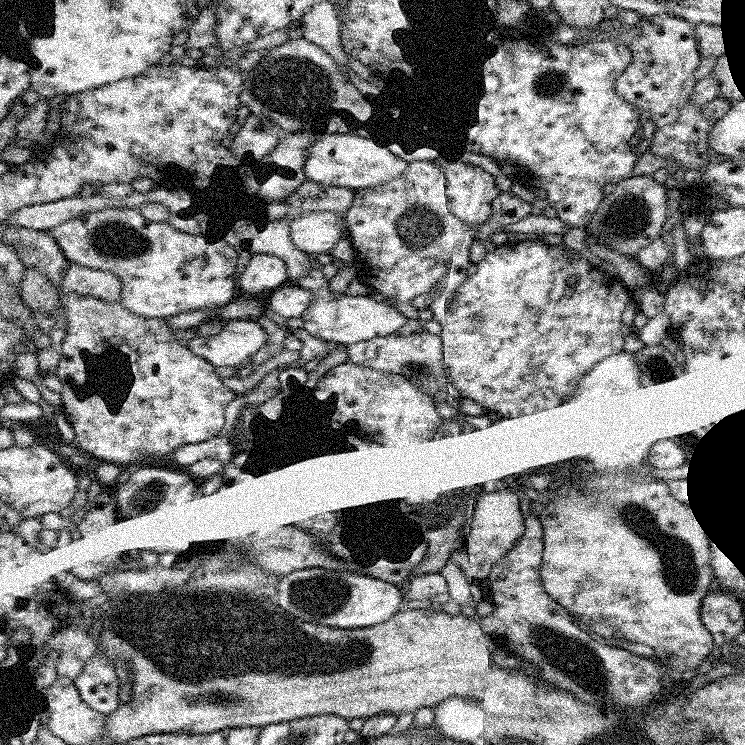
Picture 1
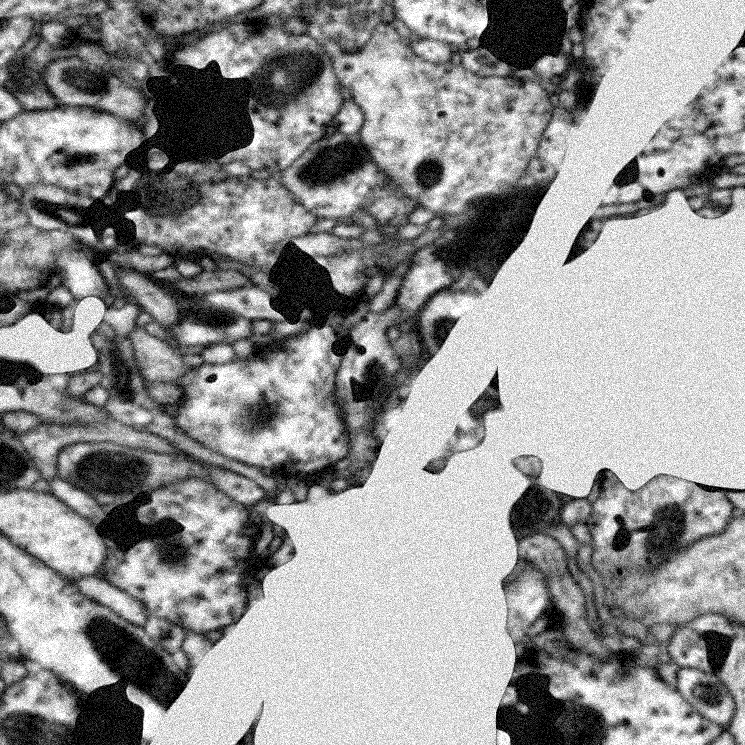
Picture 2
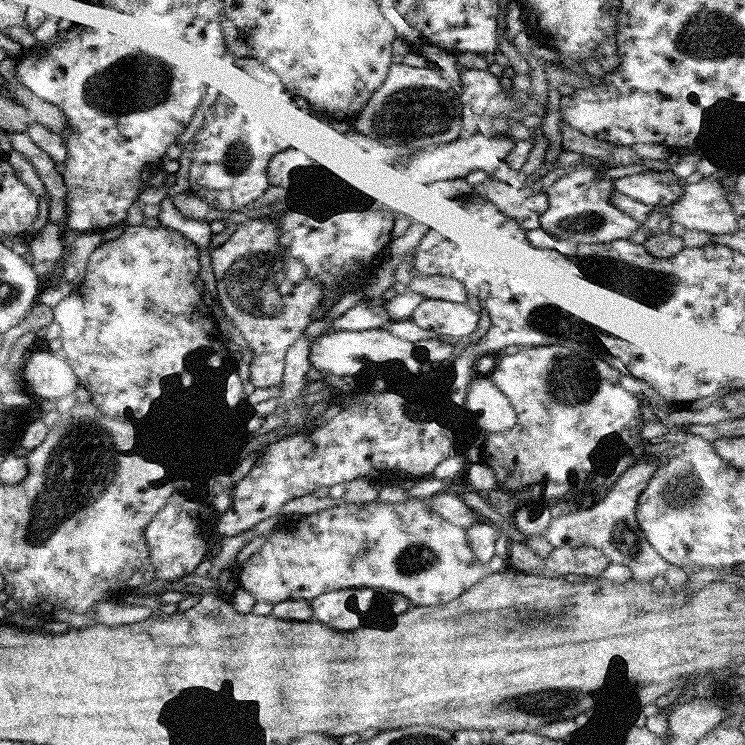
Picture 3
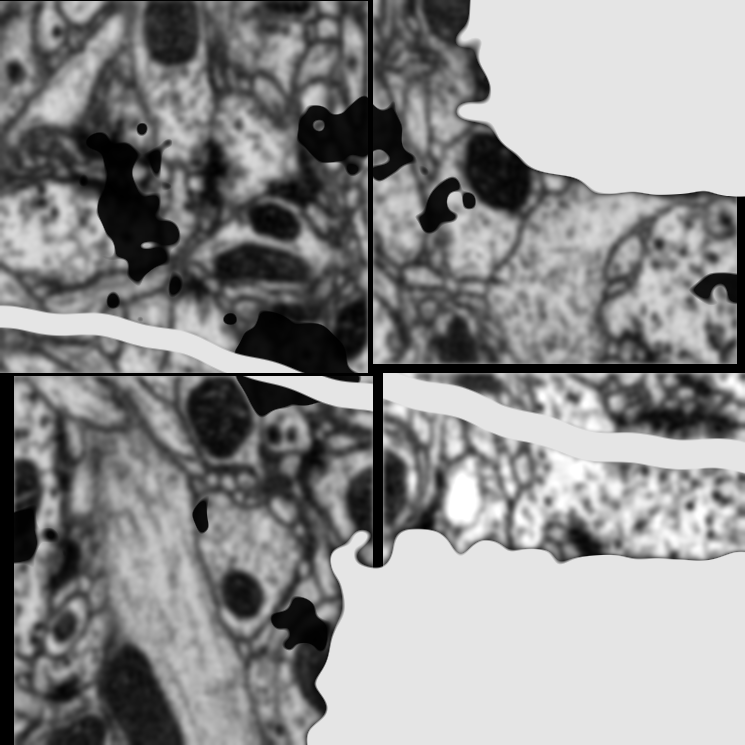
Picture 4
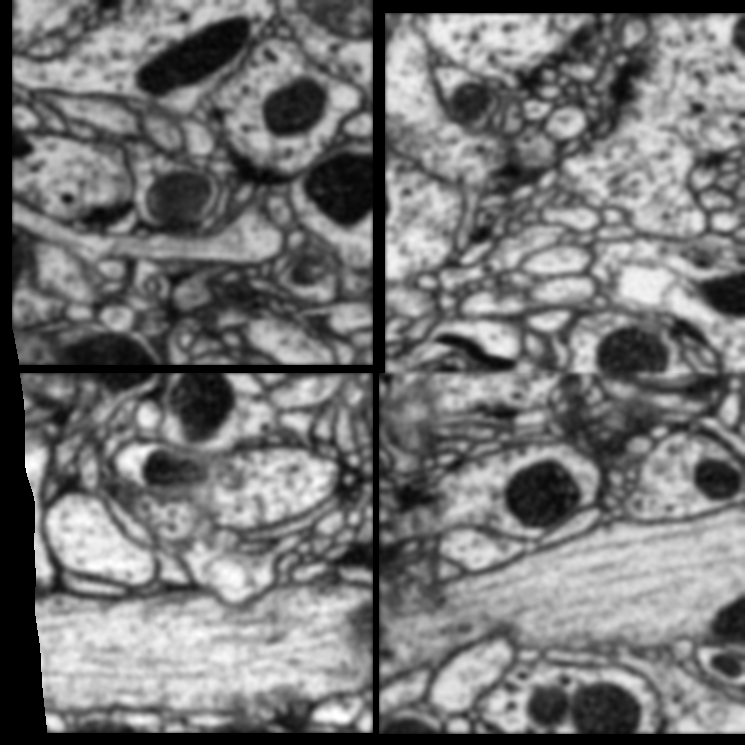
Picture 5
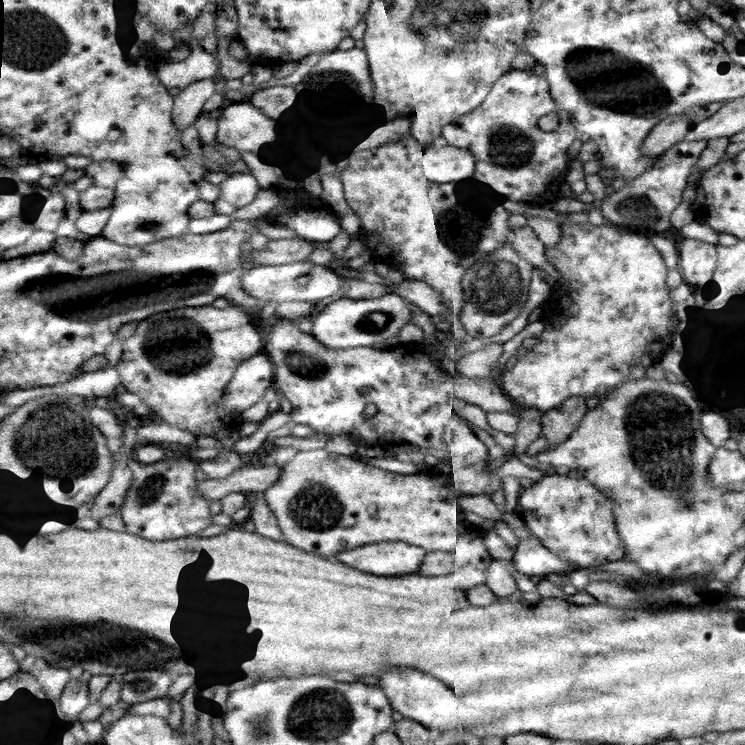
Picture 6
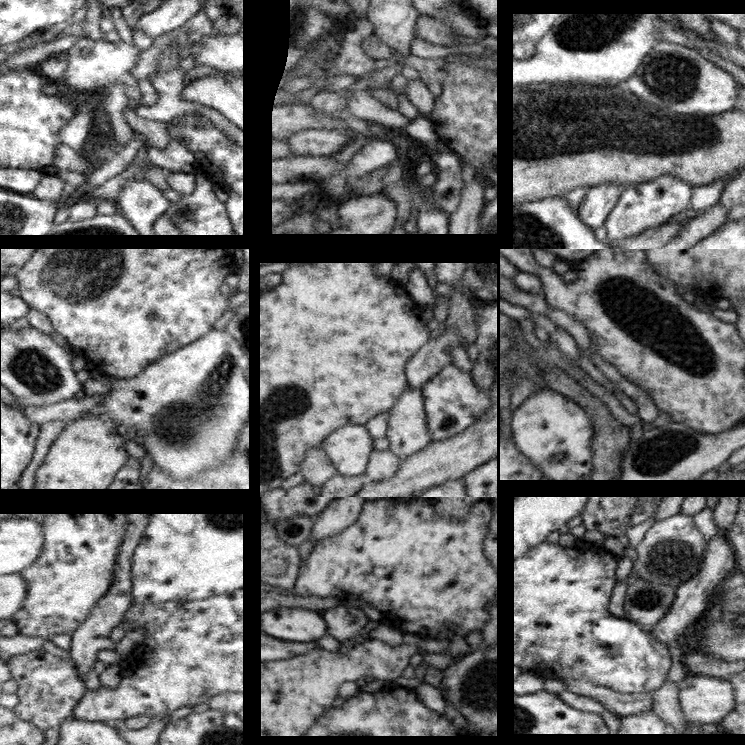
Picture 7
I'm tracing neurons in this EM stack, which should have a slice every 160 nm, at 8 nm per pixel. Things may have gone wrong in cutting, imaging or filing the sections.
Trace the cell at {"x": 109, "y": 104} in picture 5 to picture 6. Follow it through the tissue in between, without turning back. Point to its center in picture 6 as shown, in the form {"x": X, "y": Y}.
{"x": 735, "y": 116}

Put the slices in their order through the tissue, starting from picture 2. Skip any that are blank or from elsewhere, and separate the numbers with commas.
2, 4, 5, 6, 3, 1, 7

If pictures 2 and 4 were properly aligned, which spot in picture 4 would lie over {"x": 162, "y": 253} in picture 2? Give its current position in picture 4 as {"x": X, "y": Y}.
{"x": 392, "y": 24}

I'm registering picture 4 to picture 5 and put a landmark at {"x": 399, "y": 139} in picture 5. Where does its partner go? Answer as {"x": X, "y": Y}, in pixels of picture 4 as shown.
{"x": 560, "y": 207}

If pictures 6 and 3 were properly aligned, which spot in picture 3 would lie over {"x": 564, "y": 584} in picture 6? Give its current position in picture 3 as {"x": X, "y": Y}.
{"x": 183, "y": 593}

